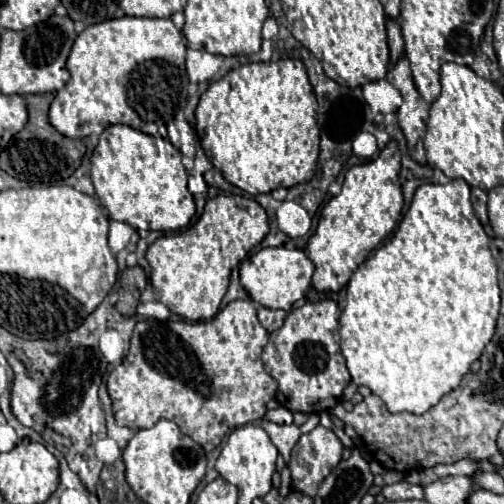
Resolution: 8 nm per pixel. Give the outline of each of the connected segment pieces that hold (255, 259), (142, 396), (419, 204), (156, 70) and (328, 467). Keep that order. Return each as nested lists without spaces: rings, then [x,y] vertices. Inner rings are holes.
[[[263,248],[249,258],[241,262],[241,286],[247,290],[247,294],[261,306],[265,308],[281,308],[281,310],[291,310],[293,302],[305,298],[305,292],[311,286],[311,276],[313,276],[313,262],[305,256],[303,250],[299,248]]]
[[[249,300],[229,302],[209,322],[185,322],[185,320],[143,320],[137,322],[129,354],[109,374],[107,390],[113,400],[113,414],[119,426],[133,430],[151,428],[157,420],[173,420],[183,434],[191,436],[207,452],[211,452],[225,434],[233,428],[255,422],[265,416],[269,398],[275,396],[277,382],[265,372],[261,352],[269,340],[267,330],[257,320],[257,308]]]
[[[463,180],[419,186],[391,240],[377,248],[347,284],[347,302],[339,318],[341,352],[353,382],[377,394],[389,412],[427,412],[459,386],[495,334],[501,300],[497,264],[489,250],[491,238],[477,220],[469,196],[469,184]]]
[[[113,18],[99,24],[87,26],[71,48],[67,70],[71,72],[71,80],[59,90],[51,102],[49,122],[69,138],[84,140],[87,149],[94,150],[99,136],[107,126],[127,124],[135,130],[147,134],[161,134],[161,128],[173,122],[173,116],[179,108],[179,98],[189,84],[185,72],[185,54],[187,46],[183,34],[175,28],[169,18]]]
[[[315,426],[309,434],[301,434],[289,460],[293,488],[315,496],[321,480],[339,464],[341,452],[343,444],[329,428]]]

